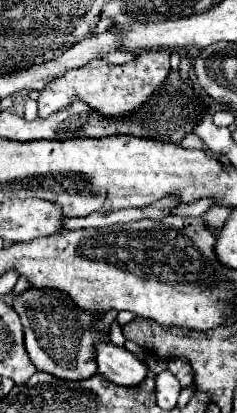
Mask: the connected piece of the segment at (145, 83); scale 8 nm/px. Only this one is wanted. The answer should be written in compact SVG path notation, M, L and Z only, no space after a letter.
M145 51L139 53L135 61L129 61L125 65L111 65L107 61L91 61L89 65L81 69L71 69L63 77L53 79L45 89L41 89L41 95L37 99L39 115L47 117L49 113L55 113L57 109L65 109L73 97L81 97L91 109L97 109L101 115L113 115L119 117L121 113L133 111L137 105L145 103L153 91L159 89L159 85L165 81L169 73L169 51Z

